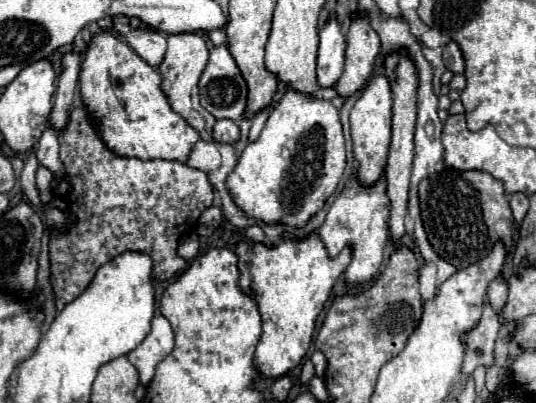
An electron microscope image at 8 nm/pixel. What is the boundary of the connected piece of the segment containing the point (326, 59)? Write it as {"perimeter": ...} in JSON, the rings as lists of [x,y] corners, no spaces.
{"perimeter":[[[332,18],[320,30],[320,48],[318,48],[318,84],[322,88],[332,88],[344,70],[344,50],[346,40],[340,32],[340,24]]]}

